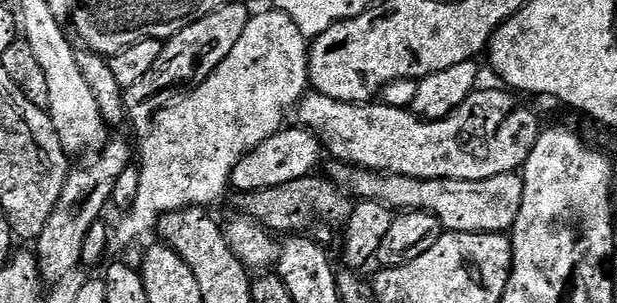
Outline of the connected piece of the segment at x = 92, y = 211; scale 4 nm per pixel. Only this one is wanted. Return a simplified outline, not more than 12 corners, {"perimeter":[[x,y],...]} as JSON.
{"perimeter":[[110,138],[70,170],[35,241],[46,284],[82,266],[83,241],[135,151]]}

